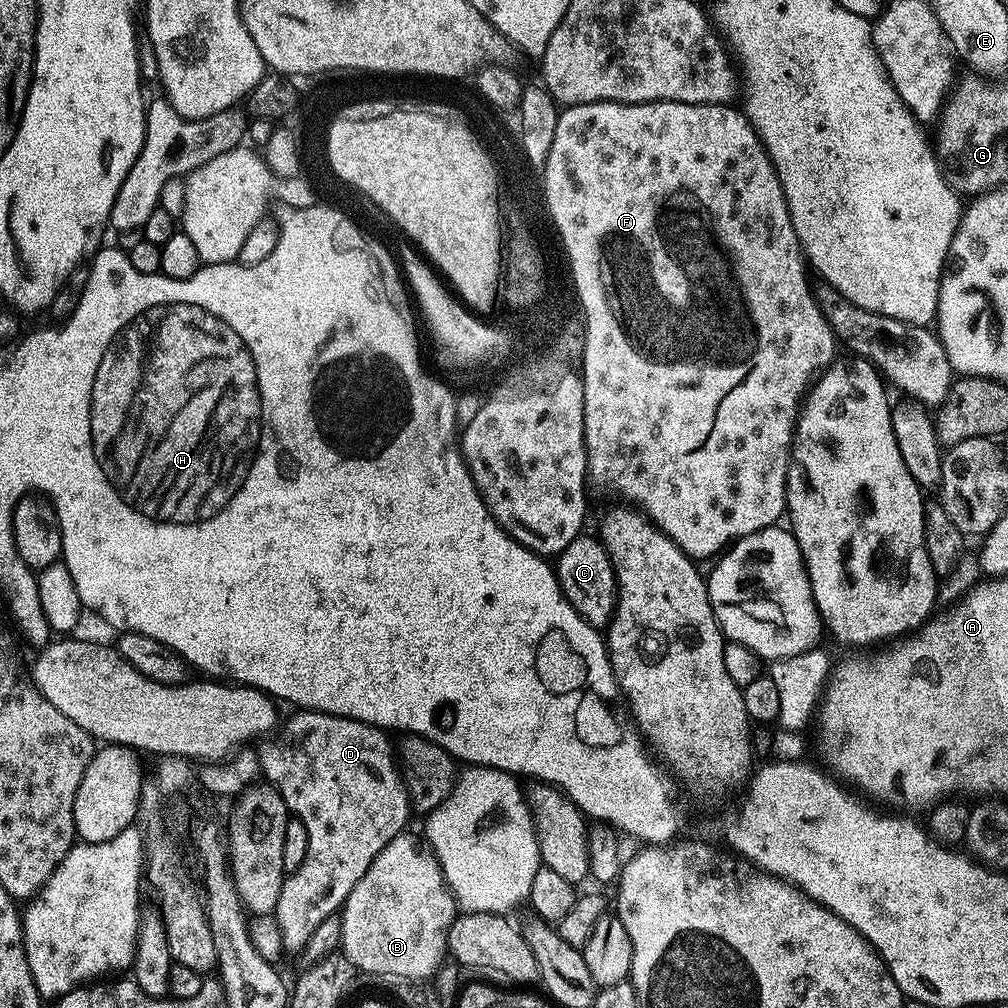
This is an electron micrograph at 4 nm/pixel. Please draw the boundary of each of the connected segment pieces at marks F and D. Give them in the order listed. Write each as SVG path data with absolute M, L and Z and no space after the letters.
M602 100L598 104L573 104L565 107L559 113L553 145L550 146L549 156L546 157L542 165L542 171L544 171L542 199L546 205L546 212L550 220L556 223L557 230L560 231L560 240L564 243L568 264L572 267L572 280L576 283L576 296L580 299L581 306L584 307L585 318L588 319L588 333L582 336L582 370L584 370L584 372L582 371L582 379L584 381L584 445L588 455L587 479L590 481L591 487L593 484L596 488L605 488L606 491L621 496L624 499L621 501L635 506L661 532L667 534L681 548L685 556L691 556L696 562L701 562L700 560L706 559L707 556L713 555L712 557L715 557L717 554L723 553L729 545L741 540L744 536L754 534L763 528L773 527L779 521L776 519L779 516L781 519L786 512L788 462L792 454L792 434L796 431L796 418L802 404L802 397L813 377L832 363L837 355L838 341L832 335L832 328L826 322L826 318L820 313L820 307L816 304L816 297L810 284L808 288L808 276L804 273L806 260L802 255L800 239L797 238L792 225L780 179L760 136L752 129L752 125L749 124L743 111L736 109L735 112L728 104L687 104L686 102L670 102L669 100L655 100L649 104L618 104L610 100Z
M296 710L293 713L285 724L283 721L275 731L259 741L258 755L263 779L276 785L289 813L304 823L308 835L306 858L302 858L302 866L285 879L274 913L278 930L282 930L285 953L300 954L323 920L341 911L344 901L378 853L407 829L404 827L410 817L410 801L404 777L394 759L393 745L388 745L384 737L387 735L381 729L373 724L363 724L360 720L351 720L348 716L331 716L311 710Z

